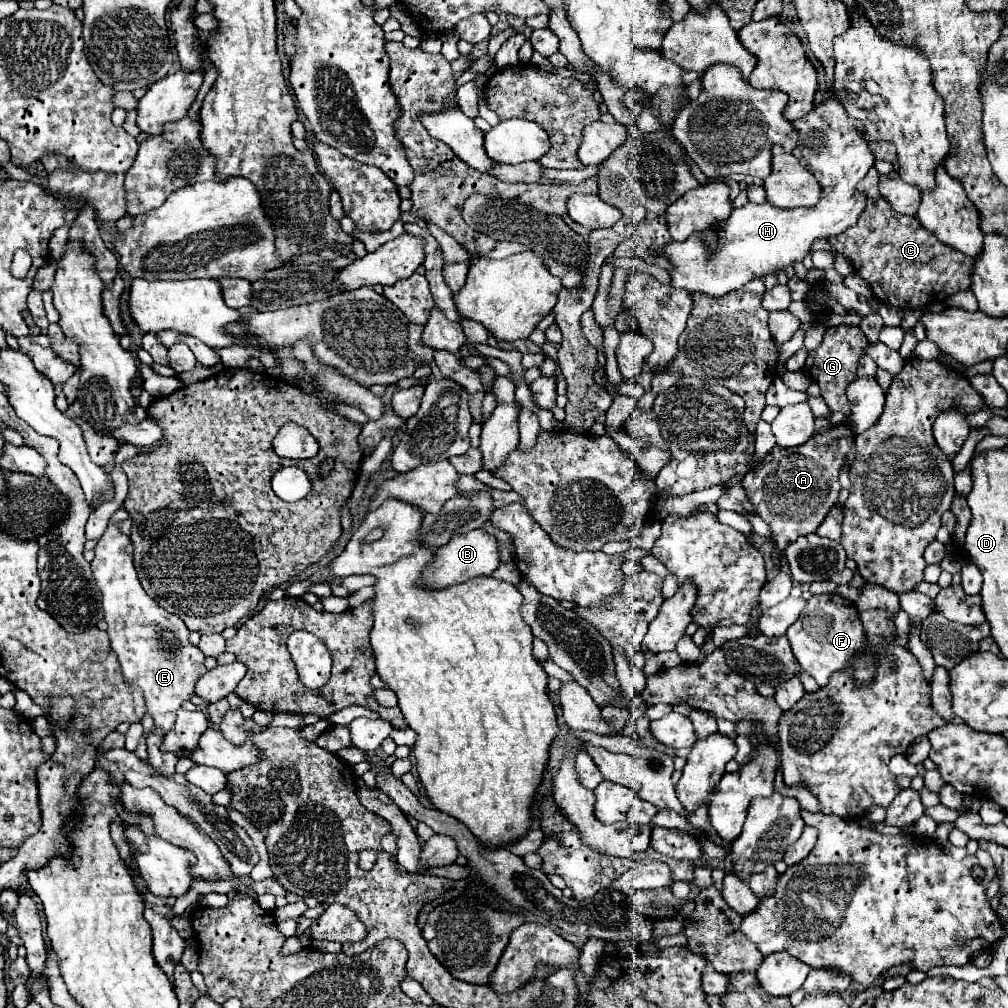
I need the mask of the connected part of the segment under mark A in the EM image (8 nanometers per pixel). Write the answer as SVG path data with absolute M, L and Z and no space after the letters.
M838 424L826 432L816 432L806 444L798 448L792 448L788 452L780 448L778 456L766 456L752 472L744 476L742 486L746 488L748 500L756 506L760 518L770 524L772 540L776 542L776 562L790 542L794 542L798 536L816 532L828 510L836 504L840 492L838 474L852 446L854 432L850 424Z

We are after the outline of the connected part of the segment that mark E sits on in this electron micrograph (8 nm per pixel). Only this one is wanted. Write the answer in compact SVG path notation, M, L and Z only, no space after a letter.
M118 524L108 526L94 552L96 558L92 560L92 574L102 590L102 608L104 620L108 622L106 632L110 636L112 650L118 656L126 682L142 688L148 714L154 718L154 724L162 728L162 734L166 734L174 726L176 710L190 698L190 694L194 694L198 676L206 672L204 654L198 646L188 642L190 632L184 622L160 608L140 586L132 562L132 542L120 532Z

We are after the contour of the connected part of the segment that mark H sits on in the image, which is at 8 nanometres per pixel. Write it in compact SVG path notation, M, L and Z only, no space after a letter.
M830 98L816 106L810 114L794 120L792 126L800 134L798 146L792 150L792 154L814 174L822 188L818 206L780 210L772 208L770 204L746 204L744 208L736 208L720 226L720 252L716 252L712 258L704 256L706 244L700 236L690 236L686 242L668 244L666 256L674 266L670 272L674 288L724 296L726 292L738 290L754 278L784 272L788 266L802 262L810 254L814 240L828 240L830 236L838 236L856 224L866 206L866 196L856 192L856 184L866 176L876 160L862 136L862 124L850 118L836 98Z

